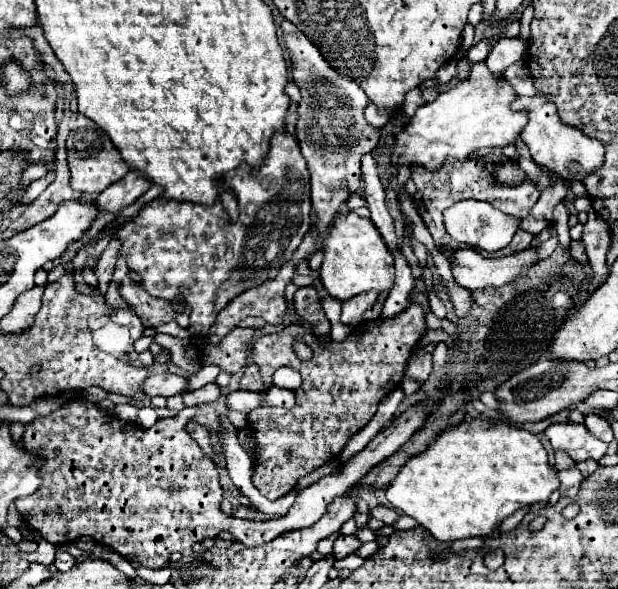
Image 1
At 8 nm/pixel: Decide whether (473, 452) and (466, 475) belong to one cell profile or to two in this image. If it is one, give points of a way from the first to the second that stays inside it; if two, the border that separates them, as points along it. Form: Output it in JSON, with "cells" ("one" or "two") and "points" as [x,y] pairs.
{"cells":"one","points":[[479,471]]}

